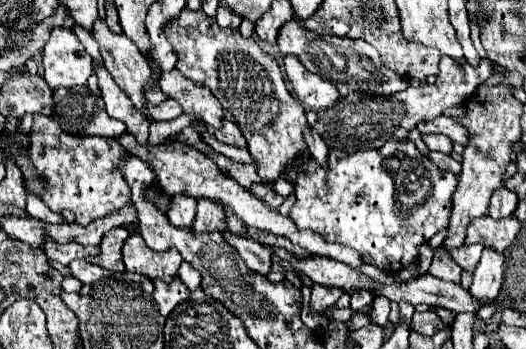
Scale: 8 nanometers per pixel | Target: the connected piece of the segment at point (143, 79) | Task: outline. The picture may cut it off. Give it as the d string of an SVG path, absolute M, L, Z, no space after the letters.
M97 18L97 22L93 24L91 34L99 44L101 58L105 62L105 68L111 72L113 80L121 88L125 88L133 104L143 114L147 114L145 110L147 98L143 94L143 86L153 80L151 80L151 68L141 56L141 52L137 50L137 46L129 38L125 38L125 34L111 32L105 20L101 18Z

